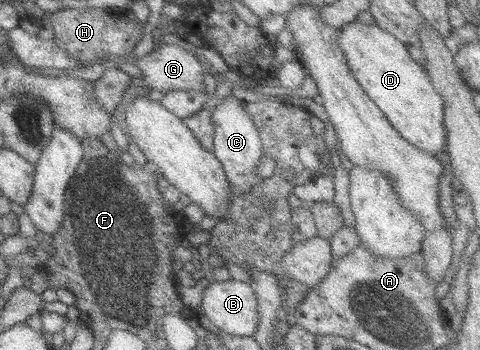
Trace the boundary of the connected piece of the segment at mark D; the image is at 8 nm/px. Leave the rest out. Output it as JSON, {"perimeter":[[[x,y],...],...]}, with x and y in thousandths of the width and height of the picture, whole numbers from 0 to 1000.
{"perimeter":[[[742,57],[706,83],[702,123],[733,217],[833,389],[902,443],[917,434],[931,374],[923,351],[923,280],[906,260],[888,197],[854,160],[848,131],[788,71]]]}

